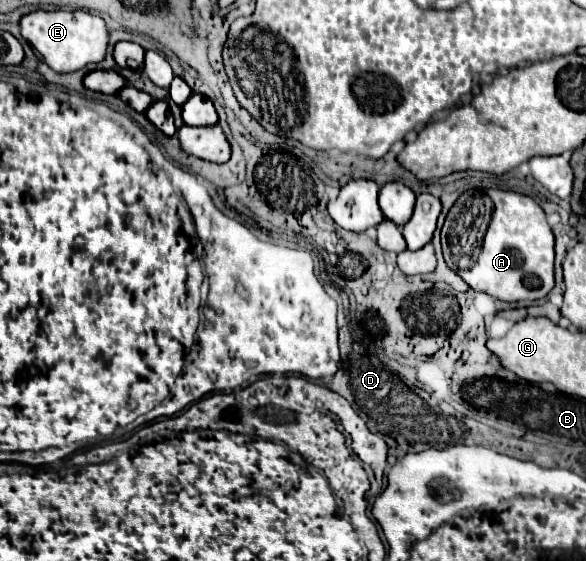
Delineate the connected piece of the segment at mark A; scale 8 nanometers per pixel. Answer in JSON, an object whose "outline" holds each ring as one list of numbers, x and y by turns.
{"outline":[[486,190,486,194,494,202,492,222,474,266,468,272,458,268,462,280,470,288,504,302,544,298,554,288,554,234,544,210,524,194,506,190]]}

